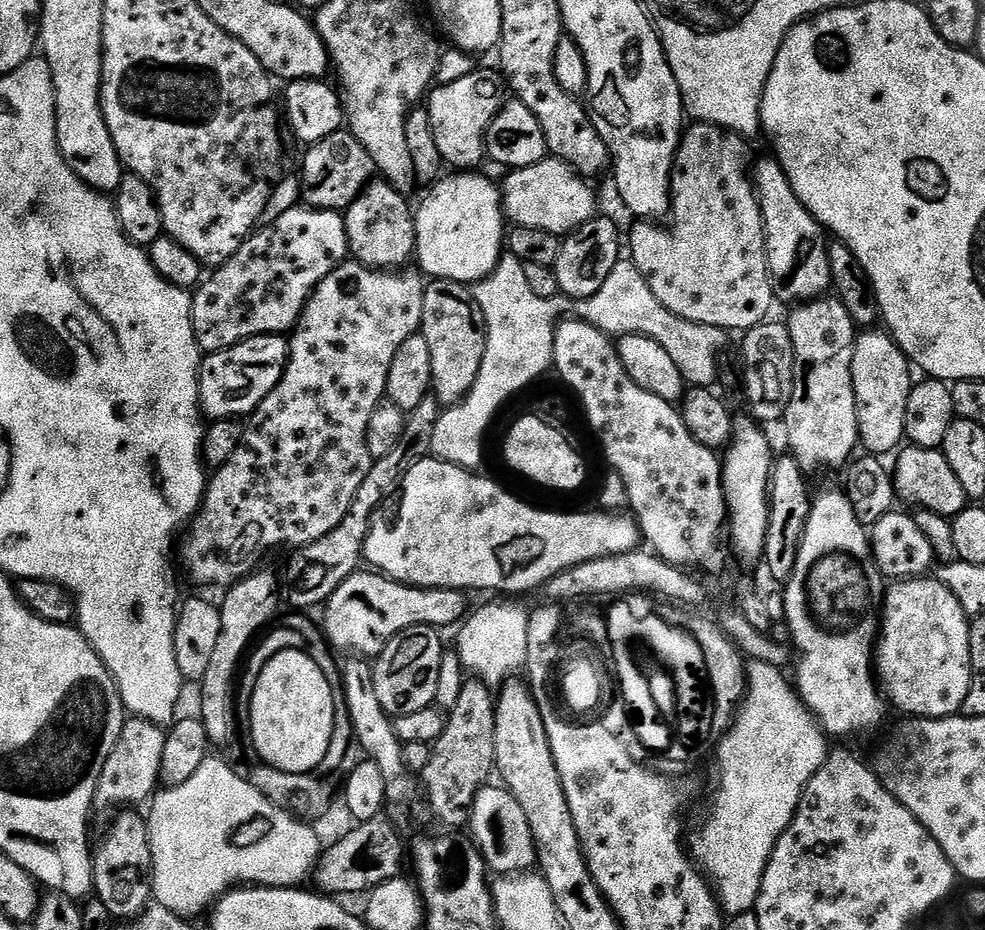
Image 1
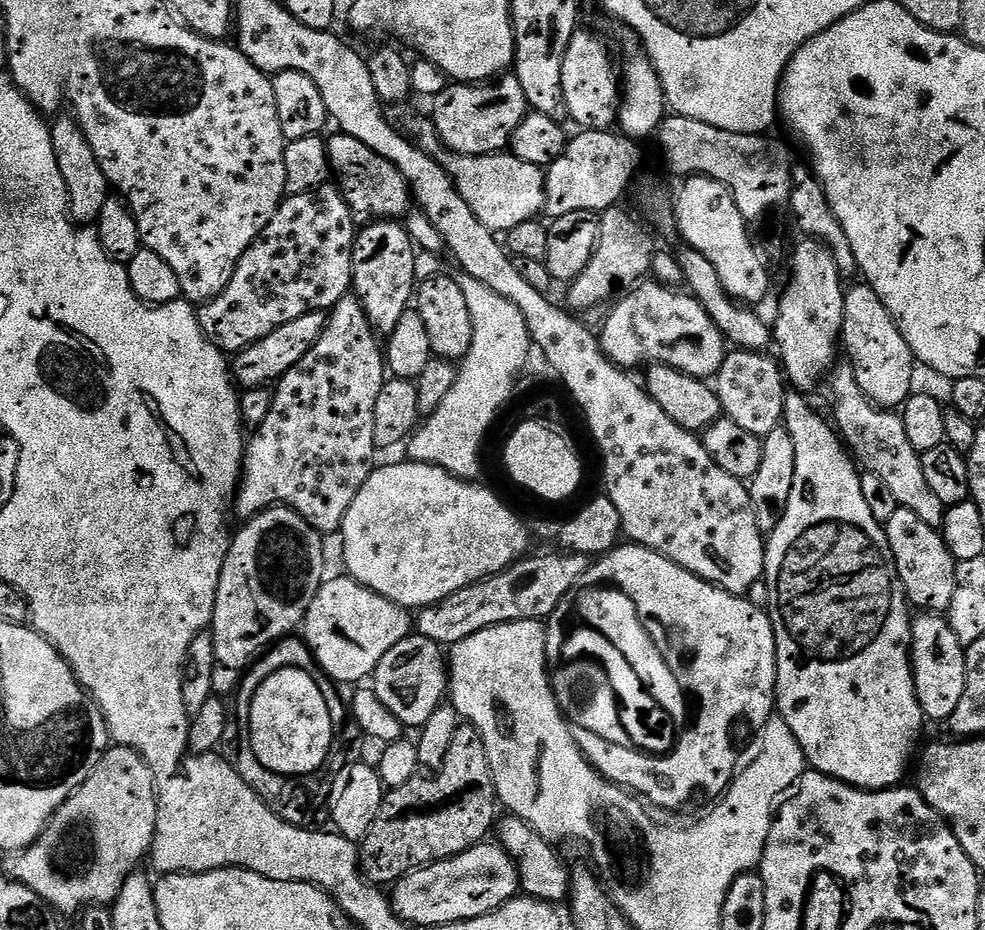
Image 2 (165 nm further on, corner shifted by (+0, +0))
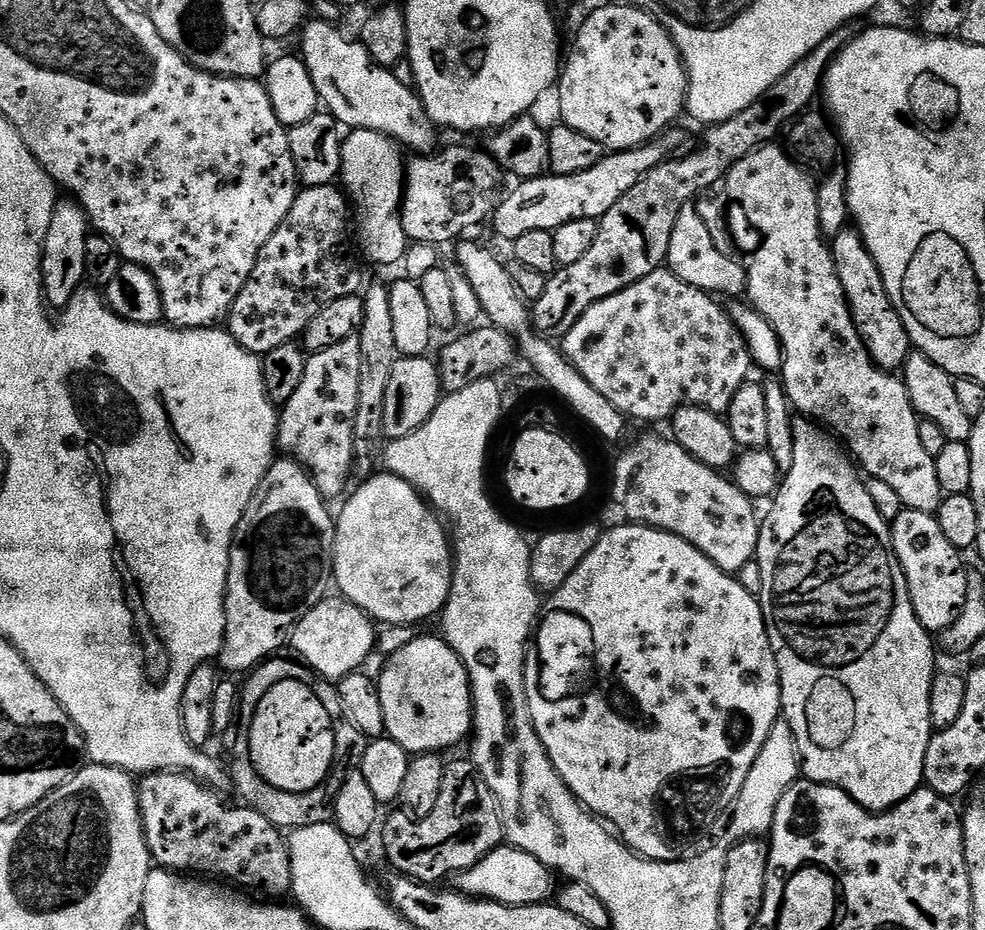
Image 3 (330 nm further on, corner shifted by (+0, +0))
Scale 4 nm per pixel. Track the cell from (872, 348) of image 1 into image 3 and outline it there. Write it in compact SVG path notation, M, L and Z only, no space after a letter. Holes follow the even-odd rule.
M859 231L840 232L831 237L830 247L832 261L838 274L838 282L842 282L842 290L848 300L848 308L852 311L852 321L858 334L864 339L864 345L870 358L885 372L895 373L897 370L903 369L904 359L908 357L910 351L906 326L902 322L894 302L890 302L890 294L886 294L882 274Z

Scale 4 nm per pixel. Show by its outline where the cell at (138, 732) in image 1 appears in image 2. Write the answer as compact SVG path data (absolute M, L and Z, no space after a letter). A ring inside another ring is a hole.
M112 746L104 753L104 756L98 762L98 766L94 766L90 778L86 778L86 782L82 786L78 786L74 790L74 794L70 794L70 798L66 798L66 802L62 802L62 806L58 806L56 813L48 820L48 825L40 831L40 837L38 837L29 848L25 848L11 857L12 865L6 869L6 872L11 879L17 880L20 884L25 884L30 890L34 890L34 894L41 896L50 907L56 909L57 913L65 914L64 912L73 912L73 914L79 914L83 912L85 908L111 905L112 901L118 898L118 894L122 890L126 878L131 872L137 871L137 869L141 867L140 859L142 859L143 856L145 859L145 857L149 855L155 833L156 780L152 776L150 766L146 766L146 762L133 748Z

